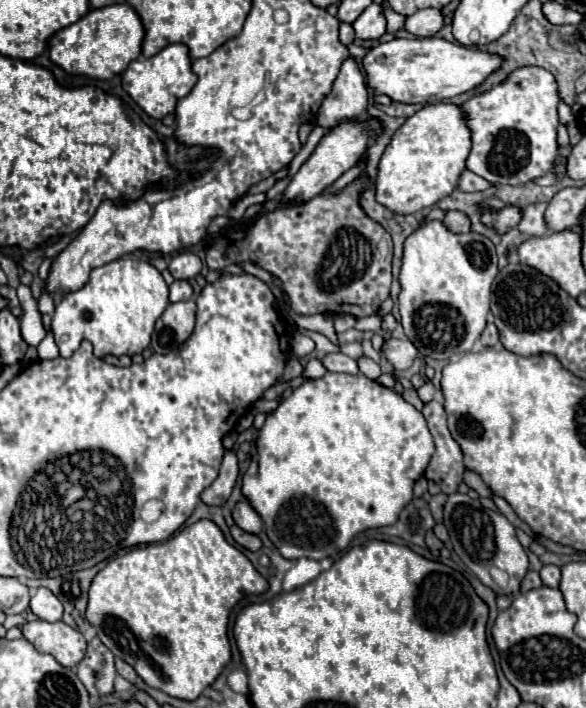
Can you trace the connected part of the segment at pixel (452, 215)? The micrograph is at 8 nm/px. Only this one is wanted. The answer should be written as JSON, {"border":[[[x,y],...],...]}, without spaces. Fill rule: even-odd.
{"border":[[[460,210],[448,212],[444,222],[448,224],[448,228],[452,232],[470,232],[470,218],[464,212],[460,212]]]}

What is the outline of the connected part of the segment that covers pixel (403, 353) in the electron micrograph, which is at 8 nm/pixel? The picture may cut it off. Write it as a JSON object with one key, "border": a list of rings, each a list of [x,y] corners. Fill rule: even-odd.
{"border":[[[390,338],[384,342],[382,352],[386,356],[386,360],[396,368],[396,370],[406,370],[414,364],[418,350],[414,348],[414,344],[410,340],[398,340],[398,338]]]}

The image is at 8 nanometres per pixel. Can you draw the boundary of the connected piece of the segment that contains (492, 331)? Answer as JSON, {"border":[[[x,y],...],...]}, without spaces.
{"border":[[[490,320],[488,326],[484,328],[482,336],[480,336],[480,344],[482,346],[500,346],[500,340],[498,340],[498,330],[494,326],[494,322]]]}

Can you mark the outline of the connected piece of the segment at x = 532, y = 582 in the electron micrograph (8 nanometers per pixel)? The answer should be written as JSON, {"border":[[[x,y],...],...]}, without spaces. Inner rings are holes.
{"border":[[[528,572],[520,584],[520,592],[528,592],[532,588],[540,588],[542,586],[542,580],[538,576],[538,572]]]}

